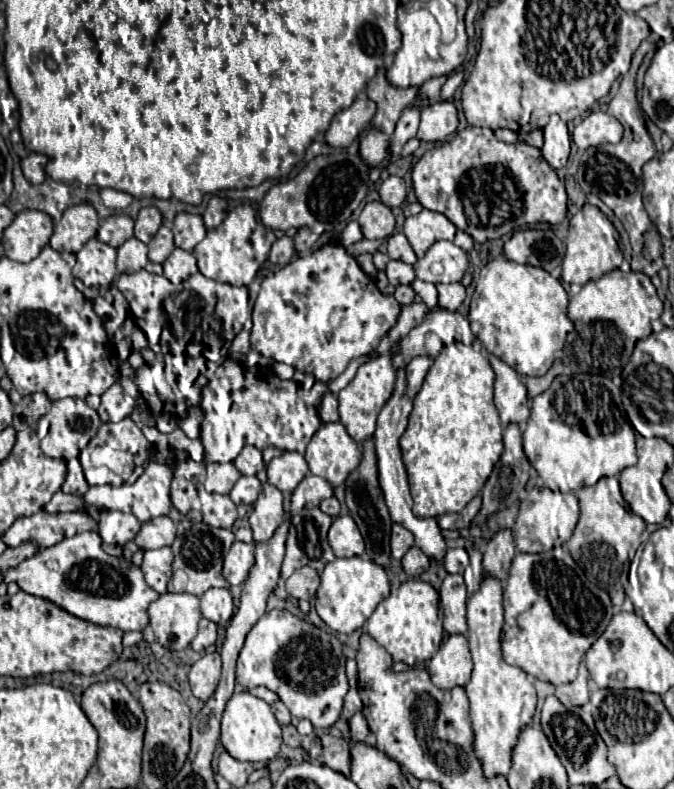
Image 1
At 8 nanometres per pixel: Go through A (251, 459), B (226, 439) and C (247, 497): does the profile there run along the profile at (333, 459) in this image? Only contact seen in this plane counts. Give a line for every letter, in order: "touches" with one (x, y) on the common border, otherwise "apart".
A: apart
B: touches (311, 438)
C: apart

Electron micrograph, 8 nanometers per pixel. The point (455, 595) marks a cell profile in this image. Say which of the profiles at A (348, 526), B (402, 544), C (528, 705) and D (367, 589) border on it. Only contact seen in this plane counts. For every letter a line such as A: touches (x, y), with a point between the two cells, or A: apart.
A: apart
B: apart
C: touches (466, 616)
D: apart

